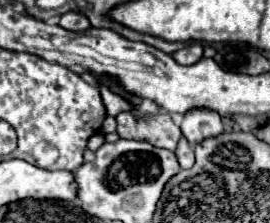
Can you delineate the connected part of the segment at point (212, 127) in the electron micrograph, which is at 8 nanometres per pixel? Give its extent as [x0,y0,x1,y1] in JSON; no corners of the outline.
[181,109,225,145]

